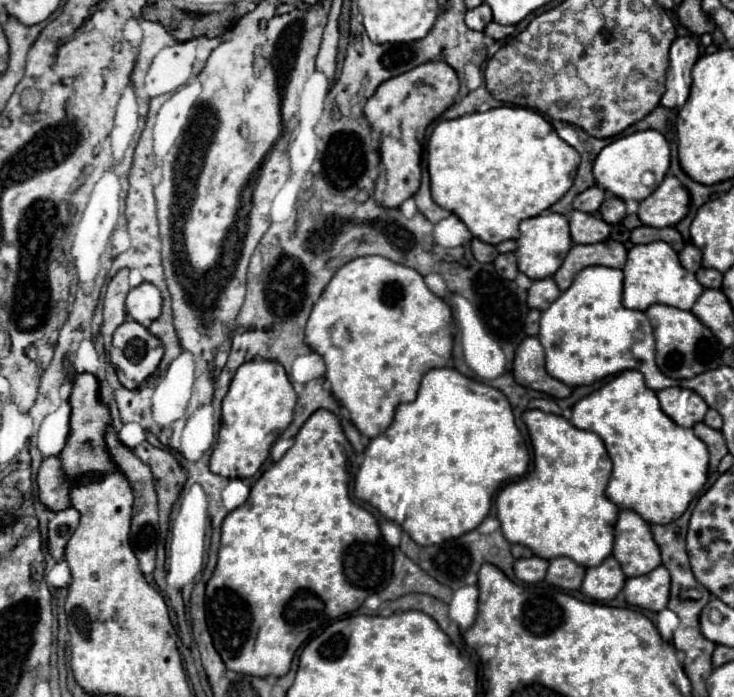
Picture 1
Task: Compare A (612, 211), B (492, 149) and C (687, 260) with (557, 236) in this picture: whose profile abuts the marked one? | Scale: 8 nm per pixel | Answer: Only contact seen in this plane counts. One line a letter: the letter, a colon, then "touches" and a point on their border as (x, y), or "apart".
A: apart
B: touches (523, 220)
C: apart

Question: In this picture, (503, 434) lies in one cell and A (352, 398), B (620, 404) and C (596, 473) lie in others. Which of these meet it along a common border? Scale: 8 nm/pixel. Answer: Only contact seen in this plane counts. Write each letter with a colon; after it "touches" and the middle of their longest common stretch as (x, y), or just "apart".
A: touches (412, 400)
B: apart
C: touches (513, 479)

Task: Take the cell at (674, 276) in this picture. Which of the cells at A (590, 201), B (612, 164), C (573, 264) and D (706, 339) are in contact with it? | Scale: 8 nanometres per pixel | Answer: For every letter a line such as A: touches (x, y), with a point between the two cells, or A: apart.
A: apart
B: apart
C: touches (625, 261)
D: touches (668, 305)

